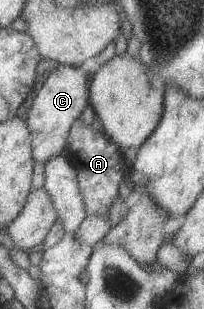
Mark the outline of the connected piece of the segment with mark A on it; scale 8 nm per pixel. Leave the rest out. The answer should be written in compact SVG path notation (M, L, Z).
M80 118L70 130L64 154L77 170L77 180L87 216L108 215L112 200L119 196L120 181L129 170L123 152L111 141L109 142L101 129L86 125Z

